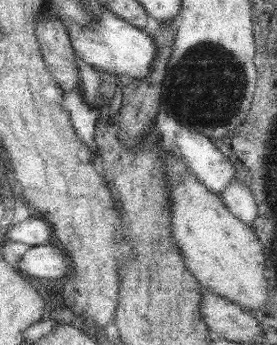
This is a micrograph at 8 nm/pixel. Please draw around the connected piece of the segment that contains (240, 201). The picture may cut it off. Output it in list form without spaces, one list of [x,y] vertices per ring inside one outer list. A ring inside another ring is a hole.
[[[231,179],[220,191],[220,198],[223,205],[243,223],[251,225],[256,216],[256,201],[248,187]]]

